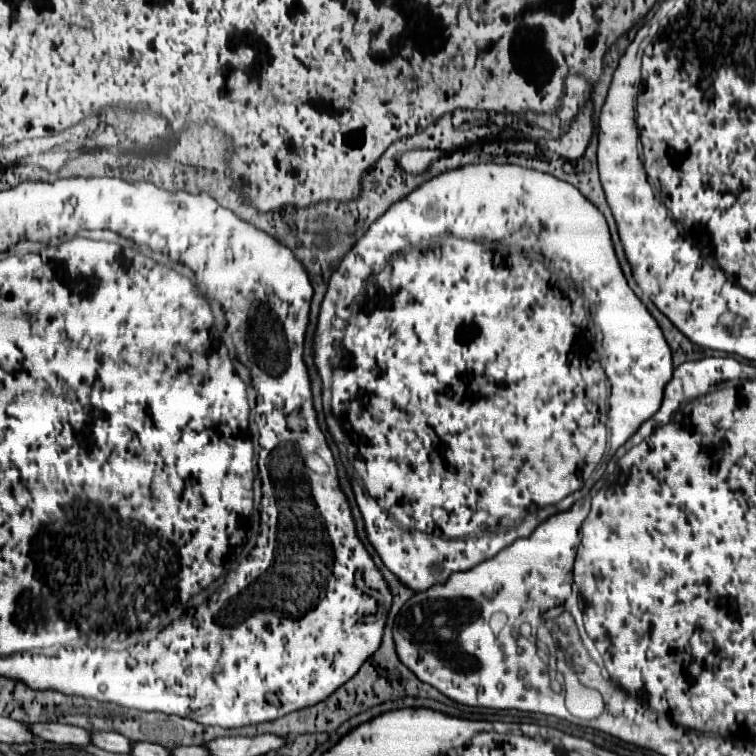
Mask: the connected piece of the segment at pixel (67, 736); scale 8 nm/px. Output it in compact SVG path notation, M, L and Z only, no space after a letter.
M29 724L31 734L35 738L41 738L45 742L57 742L57 744L77 744L85 746L89 742L89 732L77 726L67 726L67 724Z

